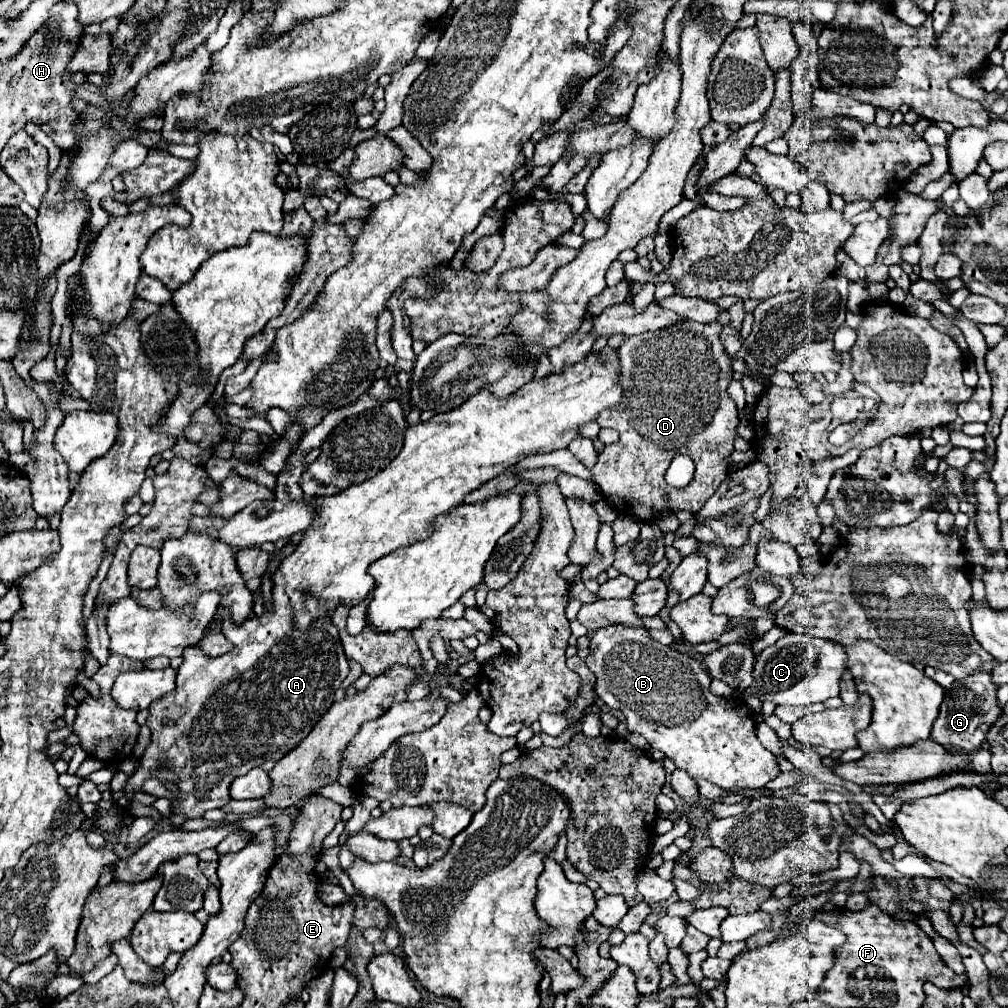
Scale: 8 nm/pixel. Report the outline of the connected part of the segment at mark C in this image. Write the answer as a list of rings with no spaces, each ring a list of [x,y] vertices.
[[[787,633],[775,645],[763,649],[757,655],[749,695],[759,697],[761,701],[771,701],[775,705],[811,705],[829,697],[837,697],[841,691],[841,677],[847,671],[845,661],[845,647],[833,641]]]

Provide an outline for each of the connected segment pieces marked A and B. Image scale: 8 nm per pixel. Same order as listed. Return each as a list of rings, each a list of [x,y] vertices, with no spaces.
[[[607,345],[603,351],[591,351],[585,361],[567,367],[561,373],[531,379],[509,397],[493,397],[489,389],[481,389],[461,407],[449,413],[439,413],[427,423],[409,427],[399,457],[377,473],[377,477],[349,485],[335,495],[313,498],[313,505],[319,509],[313,529],[309,527],[305,531],[295,551],[285,557],[271,575],[271,611],[263,611],[259,617],[255,615],[241,625],[233,625],[229,609],[221,609],[219,605],[215,621],[205,629],[205,635],[209,635],[211,627],[217,627],[233,643],[233,649],[221,657],[205,657],[197,645],[187,647],[183,651],[183,665],[177,671],[177,687],[173,695],[167,693],[161,701],[155,701],[149,707],[147,727],[151,729],[151,743],[145,749],[137,771],[125,785],[129,803],[137,793],[143,793],[143,783],[157,777],[157,771],[171,771],[177,775],[177,781],[173,781],[177,791],[171,799],[171,815],[203,819],[207,811],[221,809],[229,803],[229,785],[235,777],[249,773],[249,769],[259,767],[265,759],[279,761],[289,749],[295,749],[311,733],[323,713],[329,711],[329,705],[333,705],[333,693],[349,675],[349,663],[331,615],[339,605],[355,607],[369,595],[375,585],[367,571],[369,565],[393,549],[429,537],[437,517],[449,515],[449,511],[461,505],[471,491],[525,457],[565,449],[581,435],[581,429],[587,423],[599,417],[603,409],[615,409],[619,405],[623,397],[619,377],[619,349]]]
[[[609,625],[593,633],[589,655],[585,659],[589,671],[597,677],[597,697],[611,709],[627,717],[627,727],[643,735],[653,749],[663,751],[679,769],[685,769],[693,779],[703,777],[721,789],[741,793],[745,789],[763,789],[779,775],[775,755],[769,753],[755,735],[755,715],[739,697],[717,697],[709,691],[711,677],[701,663],[671,647],[653,641],[647,629],[631,629],[625,625]]]

